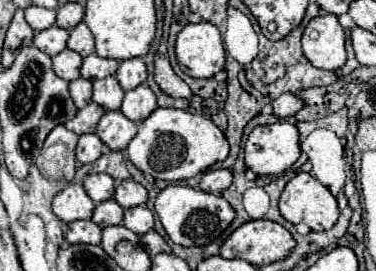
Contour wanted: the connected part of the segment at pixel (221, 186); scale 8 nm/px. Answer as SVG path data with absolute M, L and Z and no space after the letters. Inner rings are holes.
M208 170L204 172L202 180L200 180L200 188L204 192L222 192L232 184L232 172L230 170Z

